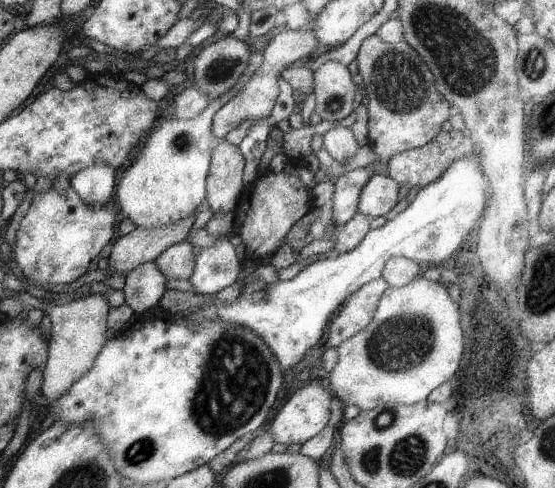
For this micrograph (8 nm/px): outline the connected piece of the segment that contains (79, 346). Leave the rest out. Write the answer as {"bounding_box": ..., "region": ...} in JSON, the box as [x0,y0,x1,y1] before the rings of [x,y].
{"bounding_box":[42,289,111,402],"region":[[[102,289],[100,295],[89,295],[71,301],[67,305],[53,306],[45,313],[48,329],[51,331],[48,347],[48,361],[44,363],[42,378],[42,396],[44,402],[57,400],[93,366],[97,353],[109,340],[110,333],[106,320],[111,309],[106,294],[109,289]]]}

